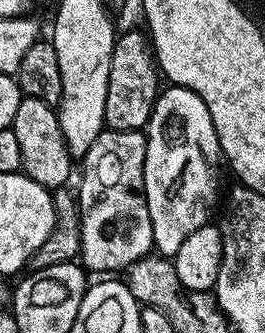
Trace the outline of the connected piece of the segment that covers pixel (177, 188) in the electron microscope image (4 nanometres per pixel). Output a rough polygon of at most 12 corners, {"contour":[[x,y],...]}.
{"contour":[[159,92],[145,128],[155,242],[208,226],[221,152],[205,101]]}

